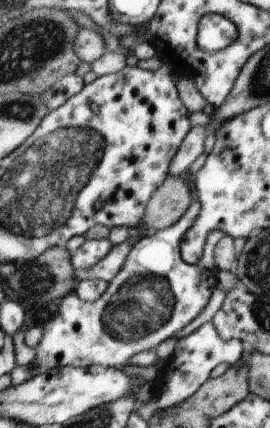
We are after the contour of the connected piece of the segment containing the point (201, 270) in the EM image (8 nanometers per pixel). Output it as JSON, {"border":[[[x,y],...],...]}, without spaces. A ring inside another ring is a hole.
{"border":[[[196,197],[183,217],[171,227],[156,232],[145,233],[142,240],[133,245],[121,271],[109,282],[105,293],[89,303],[83,301],[78,294],[71,294],[66,300],[59,302],[59,309],[52,312],[51,317],[43,323],[43,339],[37,345],[37,353],[33,363],[31,376],[45,373],[49,369],[78,367],[90,365],[123,368],[131,357],[142,351],[155,350],[156,347],[181,331],[205,309],[212,292],[218,285],[218,268],[214,262],[213,251],[218,242],[225,237],[223,231],[211,231],[206,237],[202,256],[198,262],[188,264],[181,255],[182,237],[193,227],[200,212],[201,205]]]}

